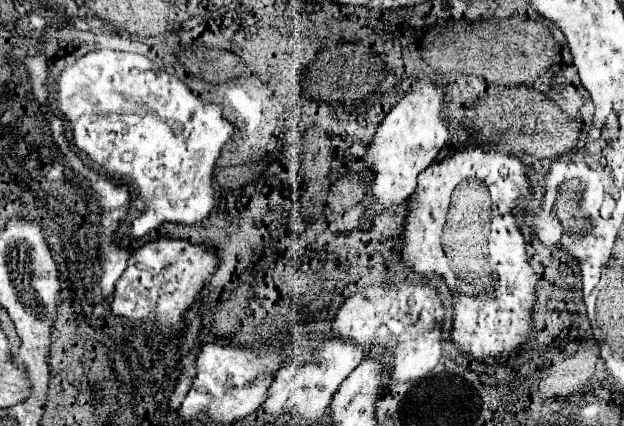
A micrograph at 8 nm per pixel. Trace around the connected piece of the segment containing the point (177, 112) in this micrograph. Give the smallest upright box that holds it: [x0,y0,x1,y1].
[58,51,234,237]

